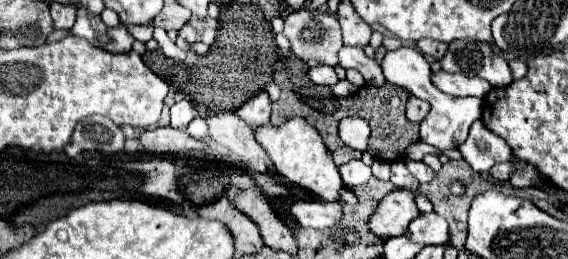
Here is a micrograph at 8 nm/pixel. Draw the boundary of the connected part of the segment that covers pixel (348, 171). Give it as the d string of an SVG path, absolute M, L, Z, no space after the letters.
M351 161L343 167L339 167L339 173L341 173L341 179L347 187L355 189L355 187L361 187L369 181L371 177L371 169L367 165L363 165L363 161Z

